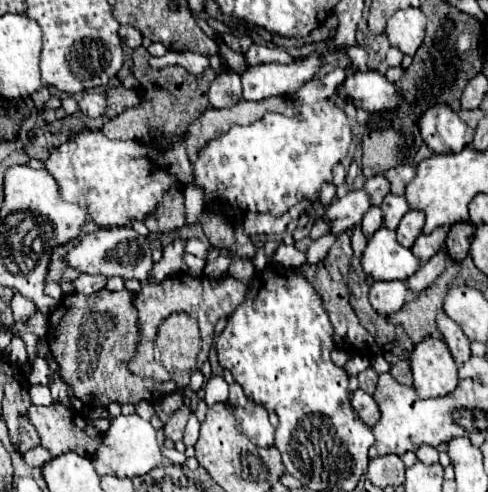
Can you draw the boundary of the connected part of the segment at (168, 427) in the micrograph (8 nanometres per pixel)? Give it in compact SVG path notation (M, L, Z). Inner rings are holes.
M182 406L178 412L174 412L174 414L170 416L170 420L164 424L164 434L166 434L166 438L170 438L172 442L182 440L182 432L184 432L184 426L186 426L186 422L188 422L188 416L190 416L188 406Z

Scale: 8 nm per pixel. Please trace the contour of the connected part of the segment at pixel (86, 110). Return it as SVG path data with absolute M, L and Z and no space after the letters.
M94 90L84 92L78 104L80 104L80 112L84 116L90 116L90 118L98 118L106 110L106 98L104 98L104 94L94 92Z

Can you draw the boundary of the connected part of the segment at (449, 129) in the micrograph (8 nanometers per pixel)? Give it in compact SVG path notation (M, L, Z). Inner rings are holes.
M446 104L428 108L420 120L416 120L422 140L436 154L460 152L472 142L472 128L458 118L458 114Z

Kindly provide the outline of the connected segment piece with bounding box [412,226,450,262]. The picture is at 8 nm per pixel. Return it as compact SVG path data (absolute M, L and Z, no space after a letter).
M436 228L432 234L422 234L416 244L412 246L412 252L420 258L420 262L428 262L440 248L444 248L446 244L446 236L448 236L450 228Z

